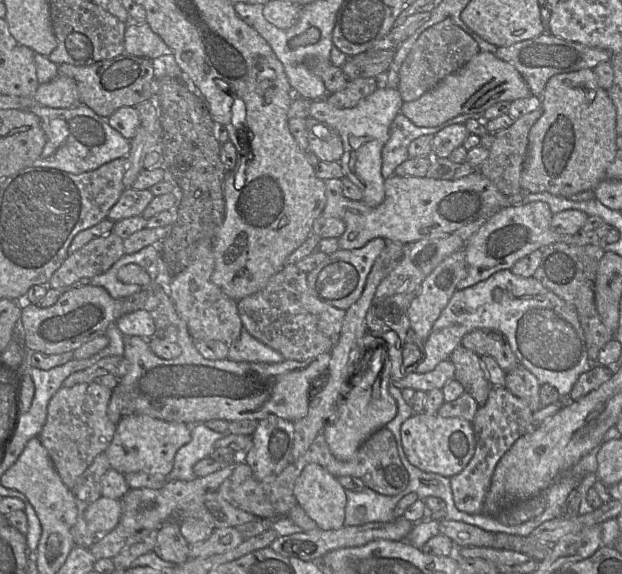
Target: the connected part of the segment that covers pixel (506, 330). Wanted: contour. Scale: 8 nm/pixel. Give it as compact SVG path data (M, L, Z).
M501 270L486 280L454 292L435 321L429 337L423 342L425 357L417 366L416 373L430 372L441 361L448 360L451 353L461 345L463 336L476 329L491 330L503 335L519 364L529 370L540 385L548 384L555 387L561 397L570 397L580 375L593 367L588 358L587 343L575 309L534 277L524 278L510 270Z

